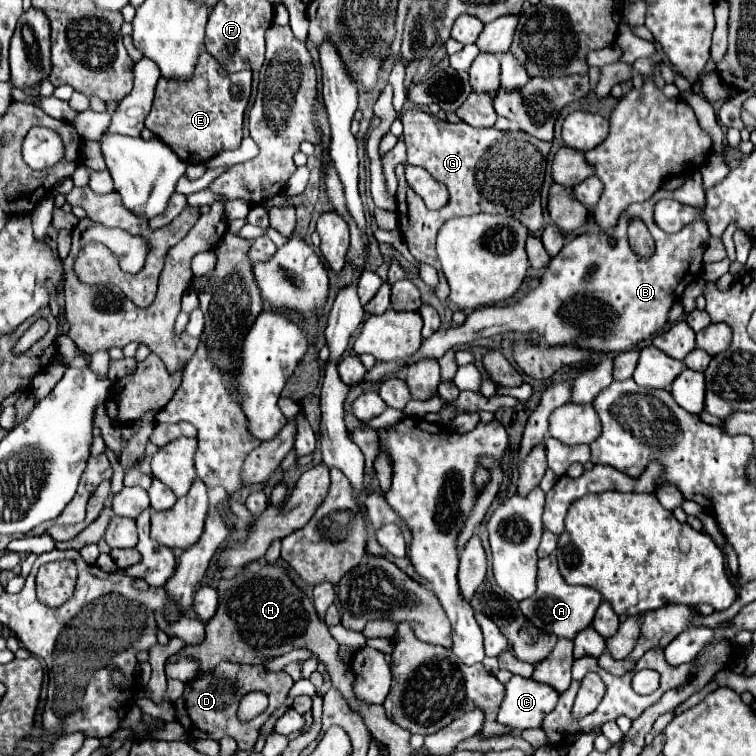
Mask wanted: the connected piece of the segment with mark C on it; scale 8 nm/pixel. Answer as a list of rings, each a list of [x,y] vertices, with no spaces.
[[[514,675],[506,683],[506,695],[498,713],[498,723],[514,727],[518,733],[540,727],[546,713],[556,707],[558,693],[534,679]]]

